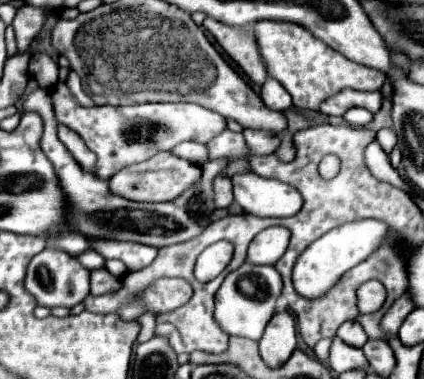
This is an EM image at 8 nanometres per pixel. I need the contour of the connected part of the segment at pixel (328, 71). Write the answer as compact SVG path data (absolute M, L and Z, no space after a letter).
M258 21L254 23L254 33L260 47L260 55L268 69L268 75L284 85L284 89L294 99L294 107L298 109L318 111L318 105L326 97L346 87L358 89L358 91L374 91L374 89L380 89L386 81L384 71L358 65L346 59L342 53L330 49L300 25L278 23L278 21Z

